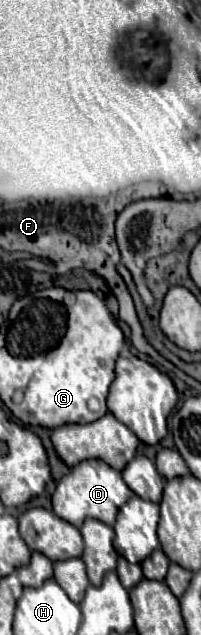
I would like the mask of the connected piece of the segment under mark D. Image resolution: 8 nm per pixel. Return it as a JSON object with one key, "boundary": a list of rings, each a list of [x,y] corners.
{"boundary":[[[88,459],[88,461],[82,461],[80,465],[72,467],[72,471],[60,479],[60,483],[52,495],[52,509],[60,519],[72,523],[74,527],[82,527],[86,517],[98,519],[106,525],[114,525],[118,509],[130,497],[132,497],[132,491],[124,483],[120,471],[112,469],[110,465],[106,465],[100,459]]]}

